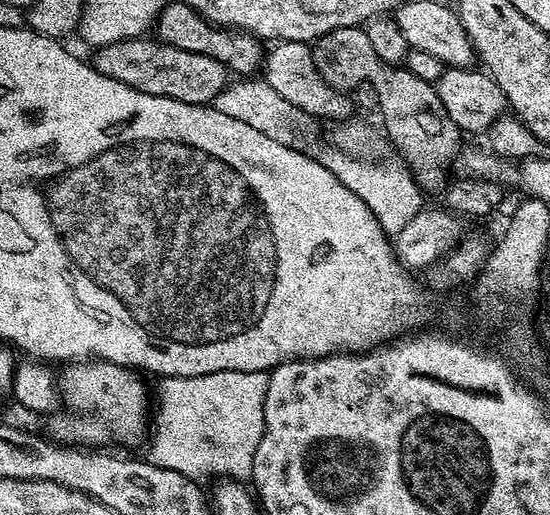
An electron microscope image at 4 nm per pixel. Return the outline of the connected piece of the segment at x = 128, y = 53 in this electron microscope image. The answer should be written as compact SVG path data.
M153 37L120 39L106 47L96 48L91 62L99 73L123 85L131 85L131 89L139 89L139 93L171 97L191 105L212 104L214 97L231 83L229 68L215 61L215 57L172 47Z

